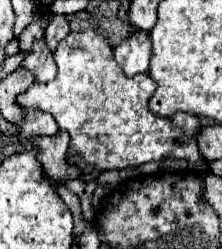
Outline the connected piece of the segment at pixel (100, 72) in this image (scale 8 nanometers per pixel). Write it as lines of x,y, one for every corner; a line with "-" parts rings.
95,29
71,31
61,39
55,49
55,63
59,65
57,77
51,83
33,83
27,93
17,97
17,105
43,109
55,117
59,129
71,135
67,155
81,155
75,165
82,171
88,171
89,165
103,171
123,171
169,157
189,159
195,167
203,165
197,147
199,117
182,112
171,117
153,115
147,103
157,87
155,81
147,73
127,77
117,65
107,39

